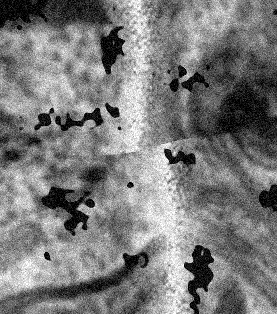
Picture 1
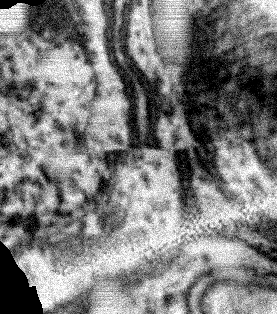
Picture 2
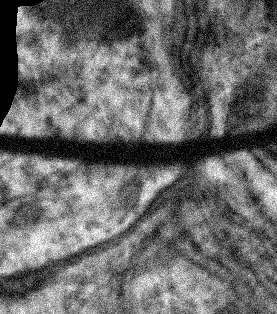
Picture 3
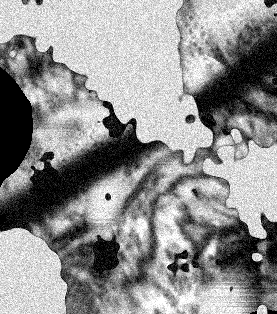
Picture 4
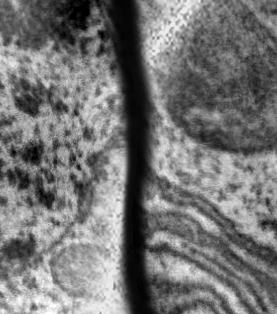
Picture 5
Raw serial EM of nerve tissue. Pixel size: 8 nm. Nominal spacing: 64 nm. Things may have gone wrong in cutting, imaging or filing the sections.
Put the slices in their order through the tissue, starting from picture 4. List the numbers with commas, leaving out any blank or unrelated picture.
4, 1, 3, 2, 5

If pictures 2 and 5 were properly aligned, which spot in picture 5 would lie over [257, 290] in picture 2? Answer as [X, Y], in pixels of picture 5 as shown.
[192, 293]

